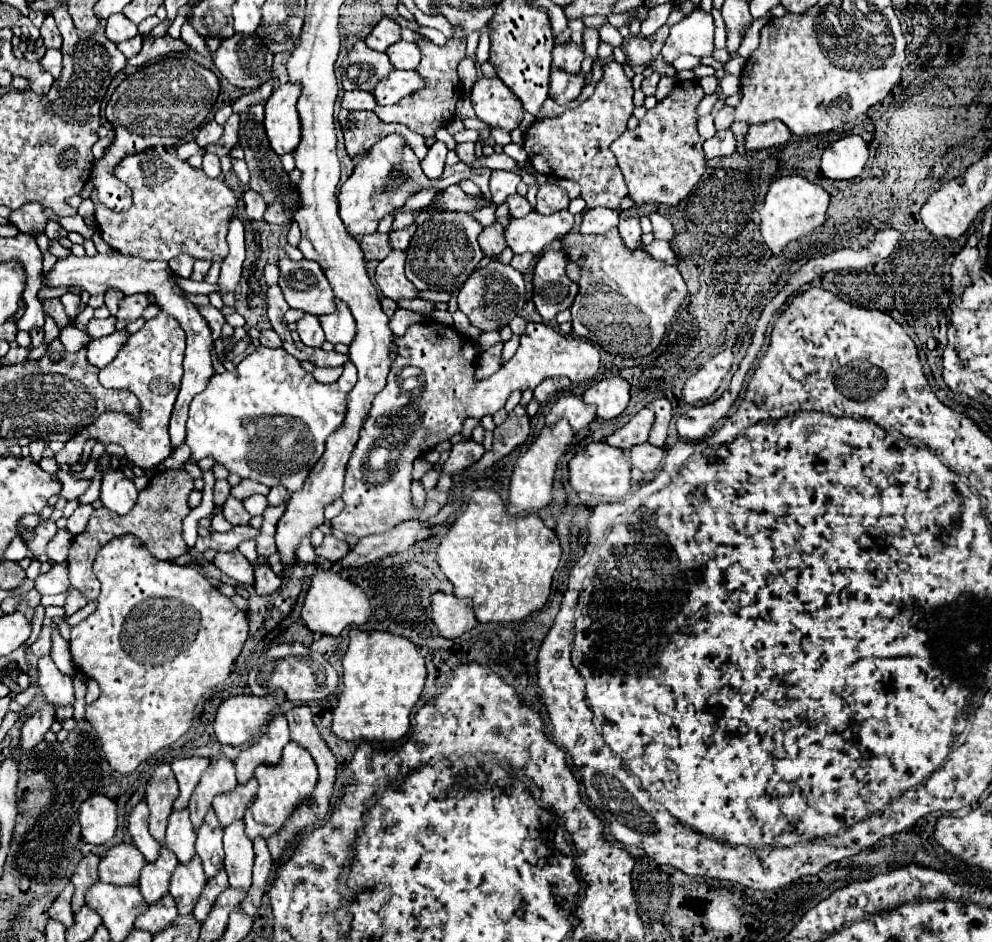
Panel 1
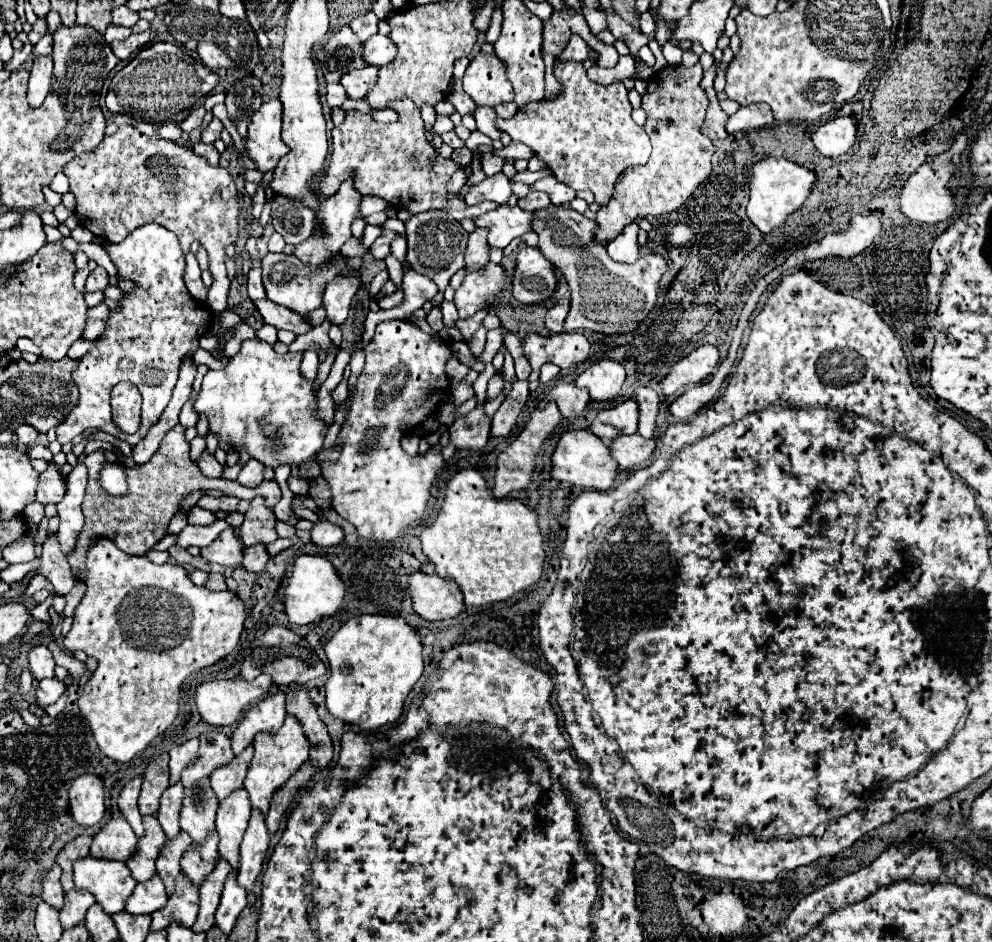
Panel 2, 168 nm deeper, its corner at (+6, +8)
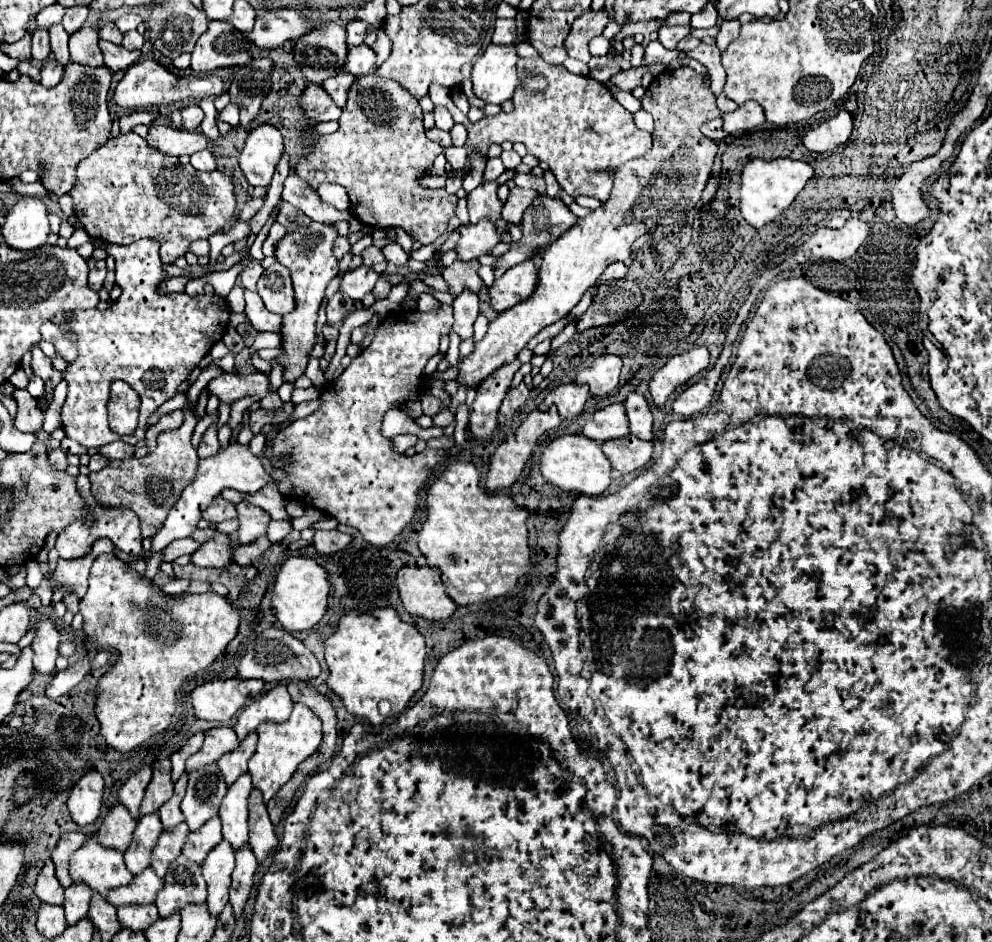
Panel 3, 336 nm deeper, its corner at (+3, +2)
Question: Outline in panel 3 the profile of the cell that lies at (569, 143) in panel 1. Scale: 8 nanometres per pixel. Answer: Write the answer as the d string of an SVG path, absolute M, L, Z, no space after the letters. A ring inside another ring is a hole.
M520 58L518 64L516 64L516 70L518 70L518 78L522 80L524 74L540 74L548 80L548 86L542 90L542 92L528 92L520 86L516 86L514 90L514 96L512 96L512 102L514 102L514 110L510 114L506 112L500 112L496 116L486 116L482 118L480 122L470 122L466 118L466 114L462 114L456 104L452 102L450 98L450 90L444 88L444 86L436 86L432 84L430 86L430 98L434 104L444 104L454 122L460 122L466 126L468 130L468 140L464 144L464 148L468 150L468 160L464 164L462 170L450 170L450 176L466 176L470 170L472 170L472 164L470 164L470 154L472 152L480 152L482 156L486 156L488 147L492 142L494 144L502 144L504 140L508 142L522 142L526 144L528 148L528 154L536 156L540 162L546 162L550 172L556 176L560 188L564 188L570 196L580 196L580 194L586 194L586 196L594 196L598 198L600 202L604 202L608 196L610 196L610 190L612 190L612 174L606 170L608 166L620 166L632 158L640 158L644 156L644 152L648 152L652 148L652 134L650 132L644 132L644 130L638 130L634 120L632 120L632 114L628 110L624 110L614 98L612 94L608 92L608 88L600 82L596 82L594 78L588 78L588 76L576 76L572 72L568 72L564 66L558 66L558 64L548 64L544 62L542 58L536 58L536 60L528 60L528 58Z

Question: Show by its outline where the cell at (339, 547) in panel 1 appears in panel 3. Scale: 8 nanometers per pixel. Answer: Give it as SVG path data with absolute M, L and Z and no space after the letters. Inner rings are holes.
M316 530L314 534L314 548L320 554L334 554L342 548L346 548L346 544L352 540L350 534L342 534L338 530Z

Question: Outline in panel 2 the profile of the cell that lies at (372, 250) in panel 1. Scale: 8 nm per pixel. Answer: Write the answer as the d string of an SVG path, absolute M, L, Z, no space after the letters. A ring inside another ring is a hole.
M351 236L345 244L343 244L343 248L341 248L341 252L345 254L345 256L365 256L365 252L367 252L367 248L363 246L363 242L359 240L359 238L355 238L355 236Z

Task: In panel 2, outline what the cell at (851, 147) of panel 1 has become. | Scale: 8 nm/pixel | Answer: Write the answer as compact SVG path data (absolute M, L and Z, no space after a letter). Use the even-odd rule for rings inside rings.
M835 118L833 122L823 124L813 134L813 144L825 158L845 156L857 140L857 126L851 118Z

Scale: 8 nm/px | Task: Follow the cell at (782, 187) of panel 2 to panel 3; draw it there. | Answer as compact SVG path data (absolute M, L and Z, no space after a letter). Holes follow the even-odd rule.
M760 158L750 160L740 176L740 214L754 228L766 226L794 202L794 198L800 194L800 190L812 176L814 168L802 160L792 158L774 158L770 162L764 162Z

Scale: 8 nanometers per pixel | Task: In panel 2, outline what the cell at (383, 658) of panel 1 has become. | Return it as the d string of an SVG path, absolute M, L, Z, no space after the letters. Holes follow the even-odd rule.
M359 616L347 620L335 636L325 644L325 654L329 660L329 678L325 682L327 690L327 710L331 716L341 718L347 724L353 724L361 730L377 730L381 726L389 726L399 720L403 712L405 698L411 688L423 674L423 656L421 656L421 640L417 632L403 618L389 616Z

